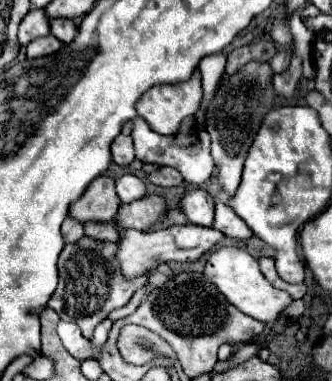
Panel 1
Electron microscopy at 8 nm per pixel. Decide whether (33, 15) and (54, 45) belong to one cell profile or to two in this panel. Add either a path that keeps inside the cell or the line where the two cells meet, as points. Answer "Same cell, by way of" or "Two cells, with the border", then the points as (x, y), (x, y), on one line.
Two cells, with the border (26, 48), (27, 45), (30, 42), (33, 42), (36, 38), (48, 36), (48, 34), (51, 33)

